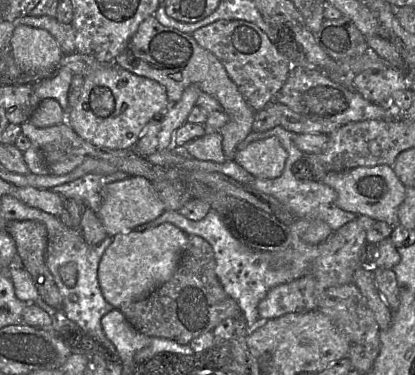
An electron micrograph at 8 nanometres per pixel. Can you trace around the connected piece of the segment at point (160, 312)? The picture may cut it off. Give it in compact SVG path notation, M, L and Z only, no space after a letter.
M188 235L188 243L172 277L145 298L125 303L119 309L139 332L149 337L161 337L189 345L194 338L212 331L224 319L237 318L242 314L238 303L223 289L215 268L215 253L210 243L200 236Z

